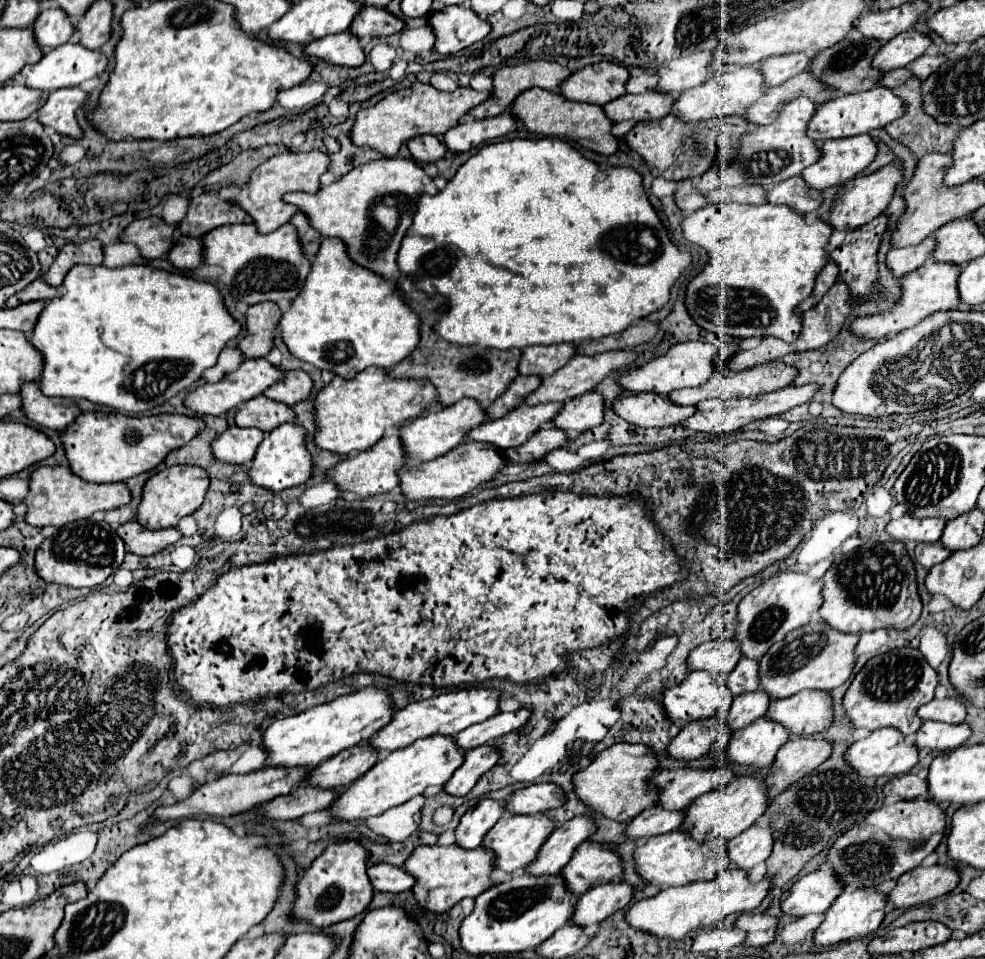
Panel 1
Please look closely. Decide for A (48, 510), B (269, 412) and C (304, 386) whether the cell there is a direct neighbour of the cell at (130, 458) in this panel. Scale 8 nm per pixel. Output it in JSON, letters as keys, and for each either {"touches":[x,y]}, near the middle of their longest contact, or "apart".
{"A":{"touches":[92,481]},"B":"apart","C":"apart"}

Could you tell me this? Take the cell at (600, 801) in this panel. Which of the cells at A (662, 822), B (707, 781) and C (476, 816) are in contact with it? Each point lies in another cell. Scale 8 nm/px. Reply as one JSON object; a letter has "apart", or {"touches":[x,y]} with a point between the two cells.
{"A":{"touches":[640,812]},"B":{"touches":[655,786]},"C":"apart"}

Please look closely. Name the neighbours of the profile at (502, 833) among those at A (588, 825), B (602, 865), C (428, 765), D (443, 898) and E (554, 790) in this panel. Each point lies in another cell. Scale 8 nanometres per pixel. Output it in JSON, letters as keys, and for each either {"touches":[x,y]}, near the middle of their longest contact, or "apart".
{"A":{"touches":[544,843]},"B":"apart","C":"apart","D":{"touches":[494,854]},"E":{"touches":[525,814]}}

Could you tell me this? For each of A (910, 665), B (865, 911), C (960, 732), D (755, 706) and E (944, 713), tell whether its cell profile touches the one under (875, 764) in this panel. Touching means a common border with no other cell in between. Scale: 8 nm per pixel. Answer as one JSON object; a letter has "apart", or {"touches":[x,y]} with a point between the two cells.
{"A":{"touches":[893,727]},"B":"apart","C":{"touches":[916,745]},"D":"apart","E":"apart"}

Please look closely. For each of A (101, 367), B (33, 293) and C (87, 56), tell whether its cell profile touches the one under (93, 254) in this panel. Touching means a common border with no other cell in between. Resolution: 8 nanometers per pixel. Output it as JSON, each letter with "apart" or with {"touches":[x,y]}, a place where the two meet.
{"A":{"touches":[73,266]},"B":{"touches":[49,285]},"C":"apart"}

